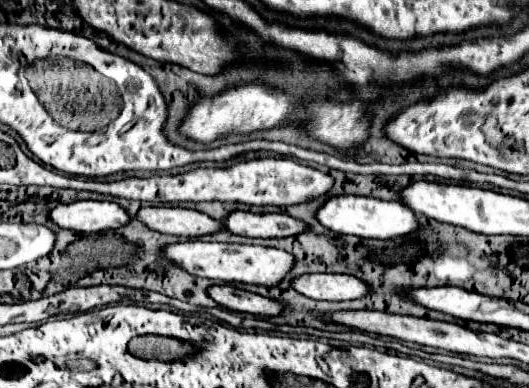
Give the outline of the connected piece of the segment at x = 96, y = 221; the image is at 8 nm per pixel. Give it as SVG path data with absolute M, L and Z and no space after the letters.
M95 200L59 204L49 212L49 218L59 228L65 228L77 234L113 230L129 222L127 212L115 202L95 202Z

